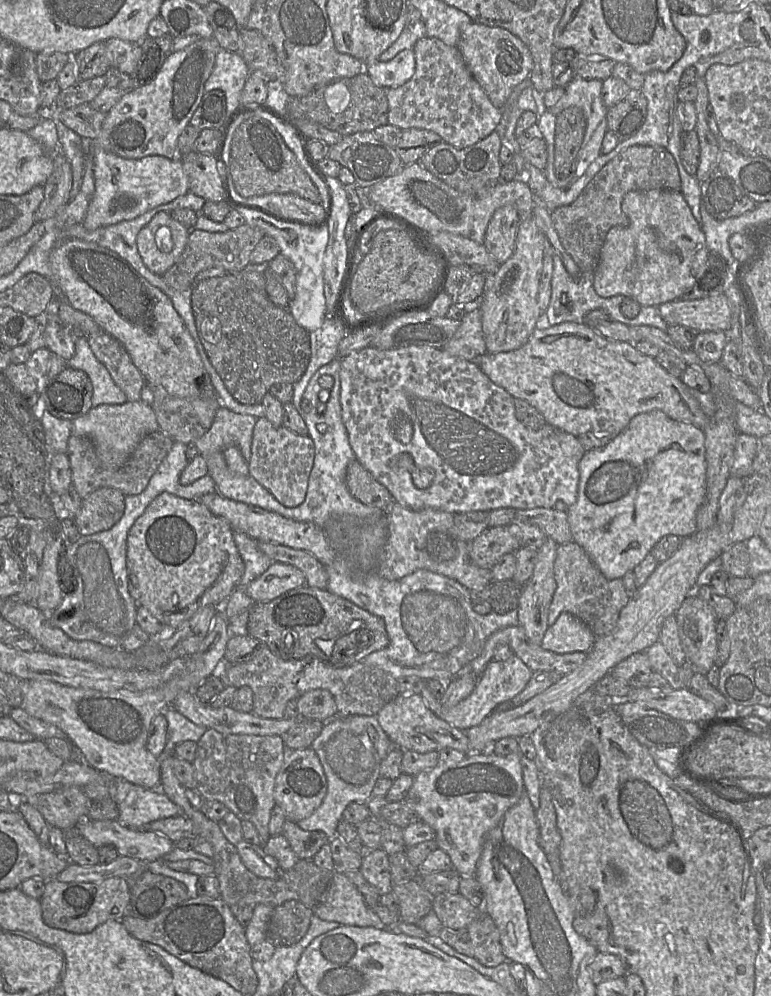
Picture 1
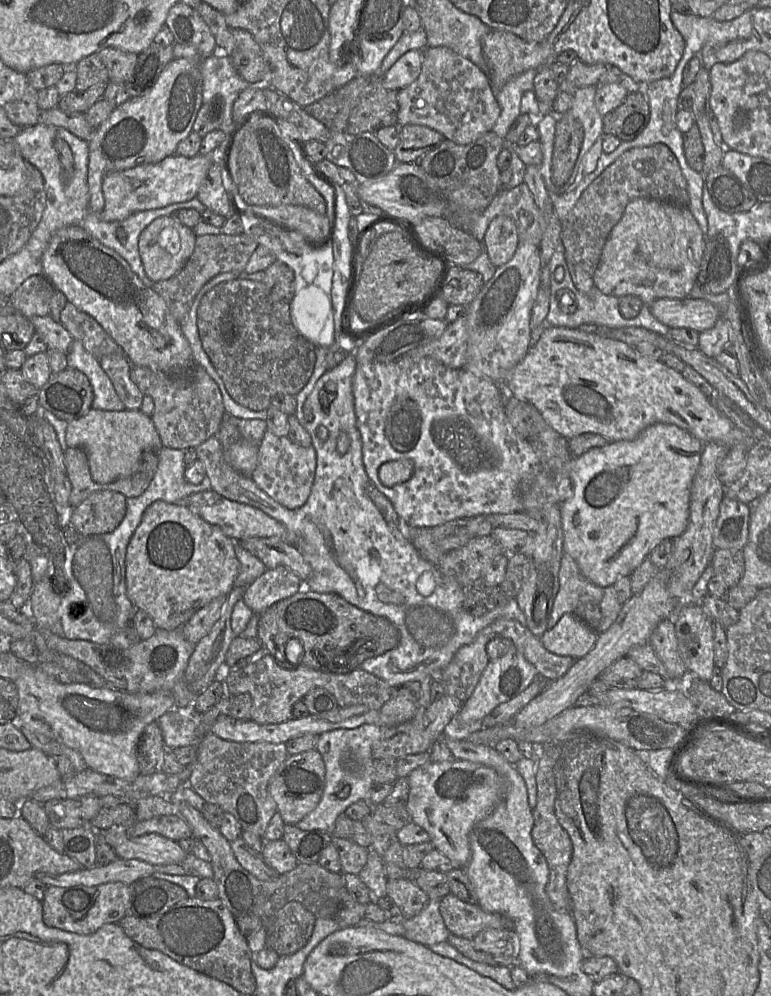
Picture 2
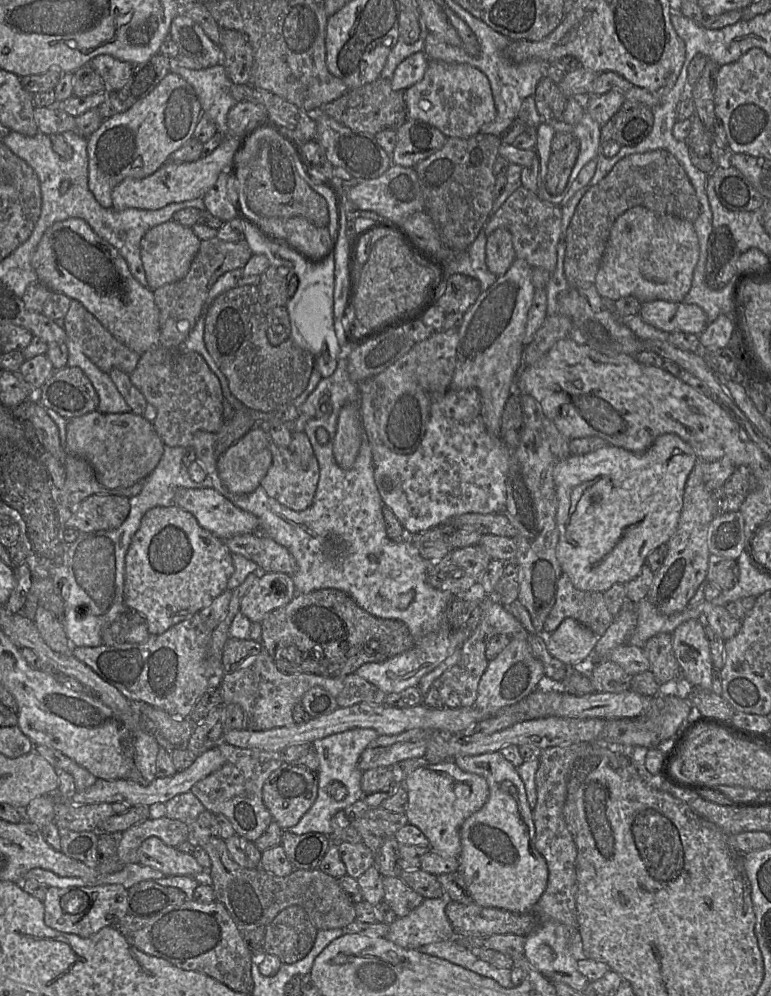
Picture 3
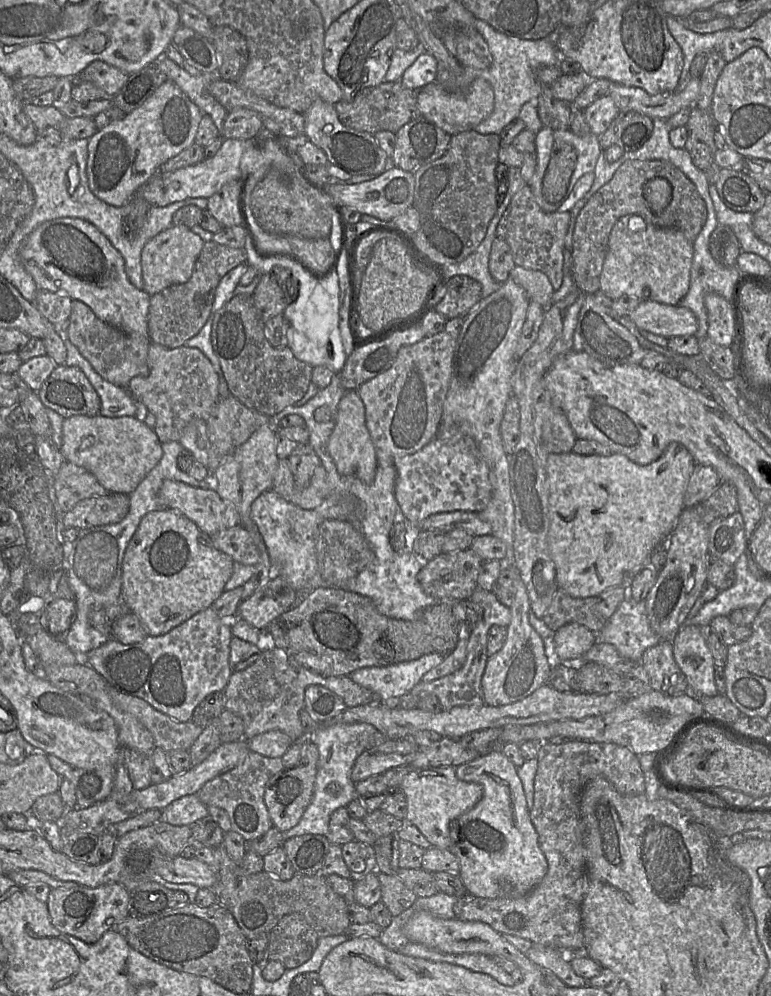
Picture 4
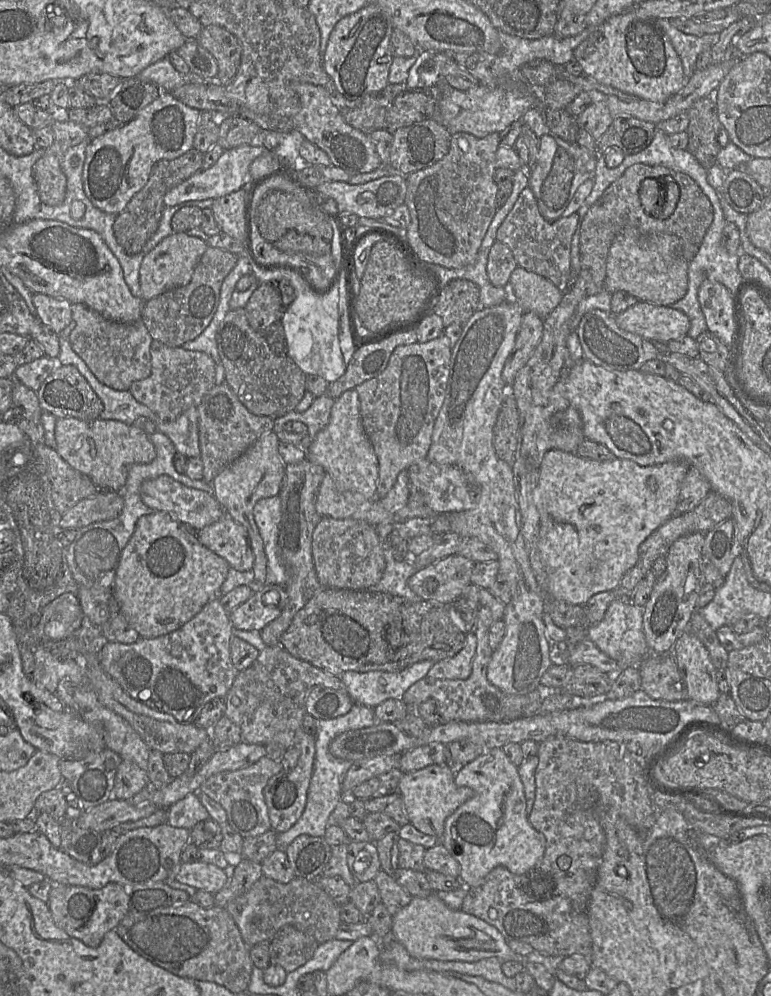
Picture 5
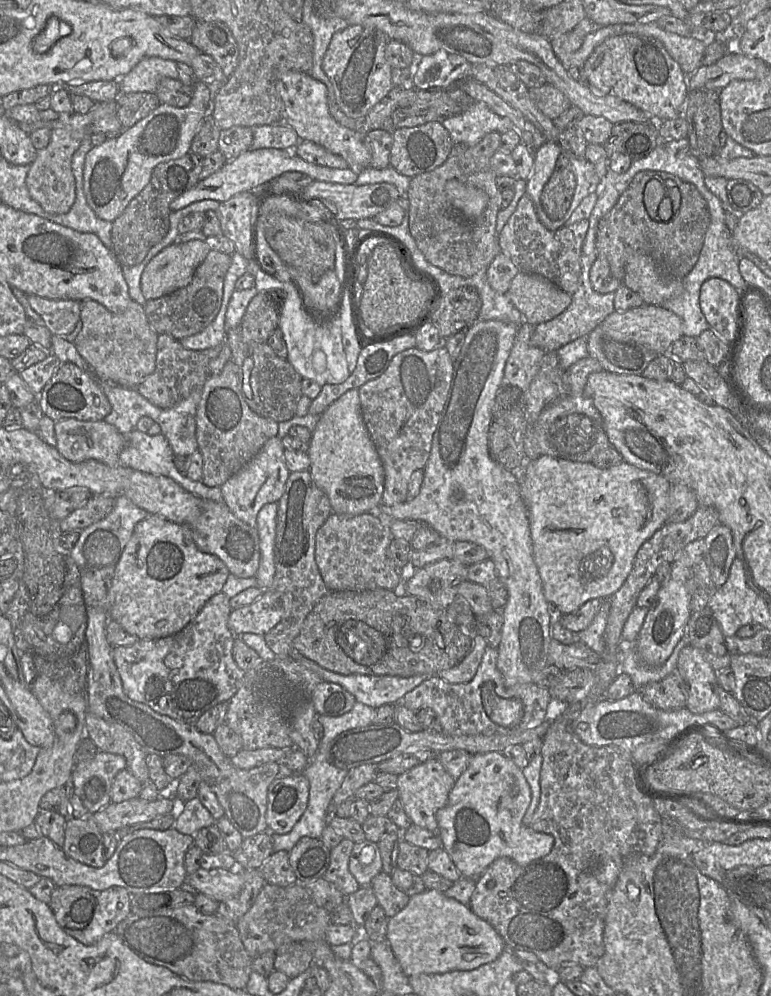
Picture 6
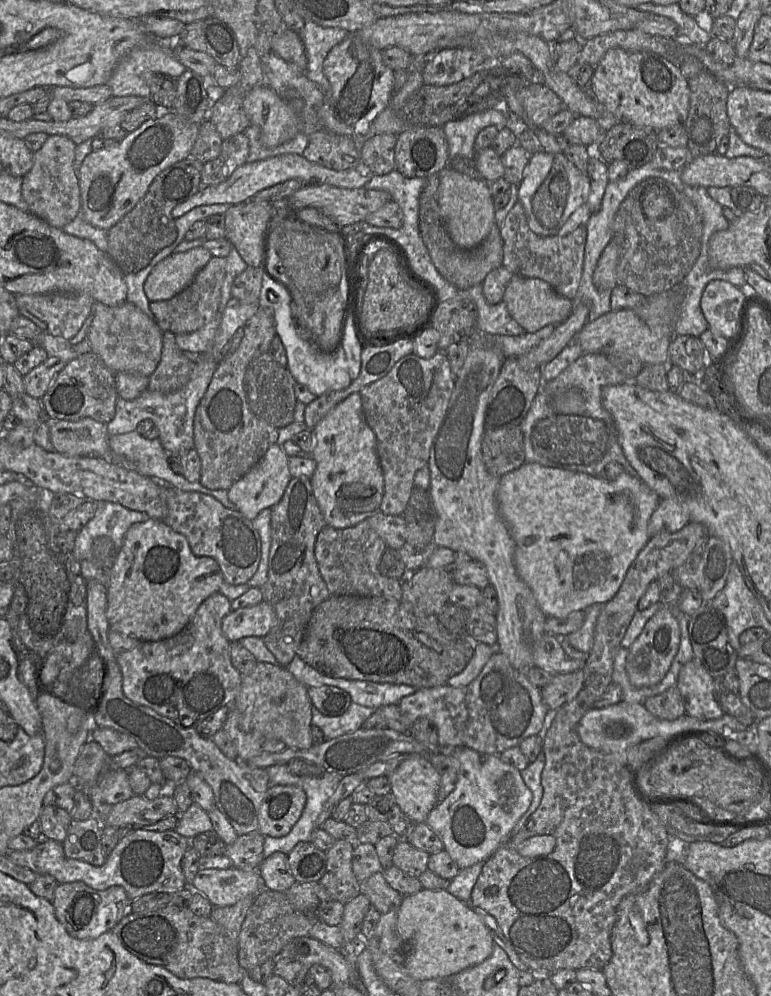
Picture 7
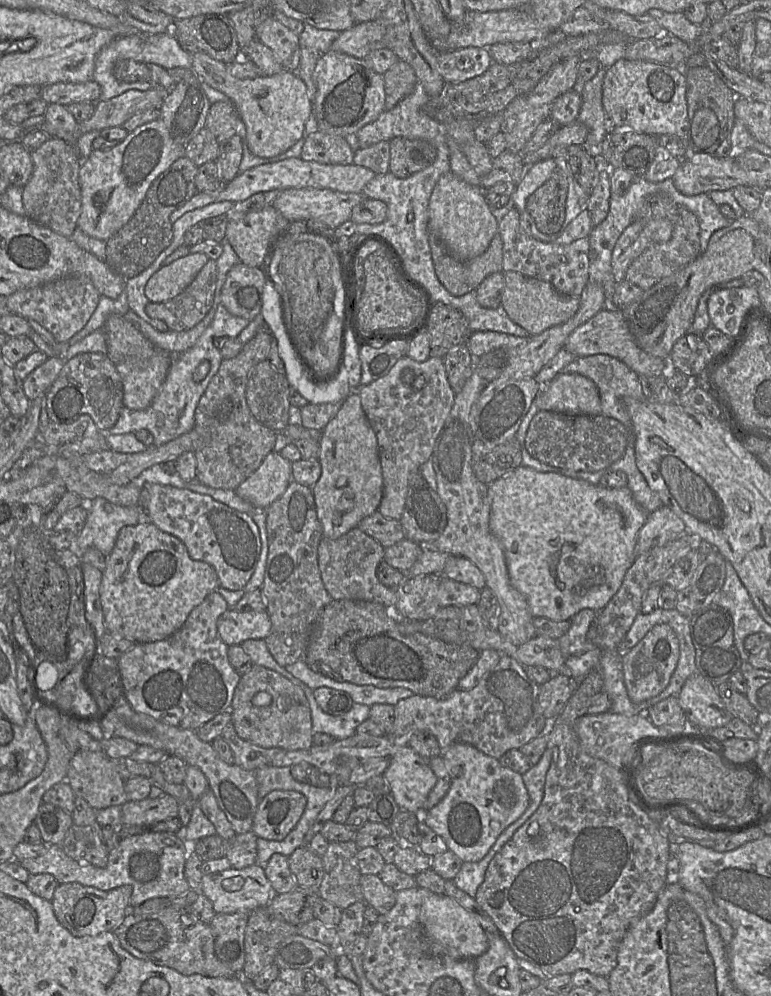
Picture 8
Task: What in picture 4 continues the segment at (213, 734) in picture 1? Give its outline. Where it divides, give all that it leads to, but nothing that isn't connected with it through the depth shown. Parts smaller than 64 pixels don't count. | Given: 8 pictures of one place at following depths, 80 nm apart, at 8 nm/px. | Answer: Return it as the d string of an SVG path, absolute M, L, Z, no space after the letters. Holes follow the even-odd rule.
M250 751L233 769L206 782L196 795L206 807L223 809L231 829L249 842L261 837L273 826L264 801L265 786L272 776L284 768L281 758L269 758Z

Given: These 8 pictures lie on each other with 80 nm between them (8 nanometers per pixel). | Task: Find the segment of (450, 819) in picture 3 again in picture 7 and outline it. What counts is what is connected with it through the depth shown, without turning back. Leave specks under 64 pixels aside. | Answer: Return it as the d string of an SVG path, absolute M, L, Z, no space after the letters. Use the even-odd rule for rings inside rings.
M409 754L388 775L398 807L415 823L423 823L438 803L441 777L428 755Z

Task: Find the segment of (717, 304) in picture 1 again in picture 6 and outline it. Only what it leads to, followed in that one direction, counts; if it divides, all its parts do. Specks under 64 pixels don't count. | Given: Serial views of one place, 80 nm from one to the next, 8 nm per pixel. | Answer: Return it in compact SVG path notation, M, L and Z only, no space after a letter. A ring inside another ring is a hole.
M649 304L623 312L614 311L601 322L601 329L613 339L635 342L658 355L667 355L670 346L683 336L681 319L675 313L661 306Z

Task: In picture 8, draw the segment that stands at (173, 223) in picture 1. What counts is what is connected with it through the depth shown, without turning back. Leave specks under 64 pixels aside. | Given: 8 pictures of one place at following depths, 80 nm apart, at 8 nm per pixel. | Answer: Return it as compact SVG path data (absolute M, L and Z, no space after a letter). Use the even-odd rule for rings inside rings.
M191 253L160 267L145 286L149 302L167 302L178 296L192 283L208 260L203 253Z

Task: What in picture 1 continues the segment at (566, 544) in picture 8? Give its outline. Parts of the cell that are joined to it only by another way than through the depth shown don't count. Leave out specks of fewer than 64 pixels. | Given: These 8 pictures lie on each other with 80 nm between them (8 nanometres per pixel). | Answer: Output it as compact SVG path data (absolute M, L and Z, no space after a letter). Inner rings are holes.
M653 410L633 417L628 426L606 446L585 452L579 463L580 478L577 500L572 506L567 509L563 508L563 510L566 511L568 516L568 522L573 536L572 542L577 543L584 549L596 567L607 579L621 579L627 572L633 571L663 537L675 535L684 539L697 532L697 511L703 504L706 495L707 465L705 459L705 439L703 429L691 424L675 421L660 410Z

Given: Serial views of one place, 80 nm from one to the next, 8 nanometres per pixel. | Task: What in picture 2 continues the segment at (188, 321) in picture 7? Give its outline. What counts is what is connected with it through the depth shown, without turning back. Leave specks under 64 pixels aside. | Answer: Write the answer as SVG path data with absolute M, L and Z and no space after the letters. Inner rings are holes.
M245 233L196 236L194 251L184 267L173 277L155 282L152 290L163 298L171 315L181 326L201 288L218 274L242 273L257 246L258 243Z

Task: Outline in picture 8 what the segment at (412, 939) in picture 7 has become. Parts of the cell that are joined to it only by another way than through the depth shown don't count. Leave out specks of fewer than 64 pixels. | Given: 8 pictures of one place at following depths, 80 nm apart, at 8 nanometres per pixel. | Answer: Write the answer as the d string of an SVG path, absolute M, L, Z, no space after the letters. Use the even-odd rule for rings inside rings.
M431 894L421 905L419 921L433 956L475 959L488 948L487 933L476 919L445 894Z

